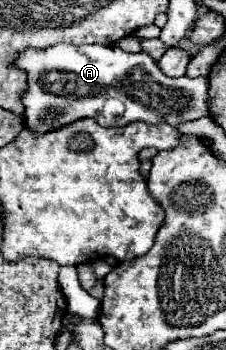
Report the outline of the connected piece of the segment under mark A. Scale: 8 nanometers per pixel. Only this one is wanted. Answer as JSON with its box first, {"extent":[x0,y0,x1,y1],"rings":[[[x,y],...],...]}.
{"extent":[16,44,210,132],"rings":[[[56,44],[46,50],[26,50],[16,58],[16,66],[26,70],[28,74],[28,90],[24,94],[24,118],[26,126],[34,132],[50,132],[60,126],[66,126],[80,118],[96,118],[100,126],[126,126],[130,122],[142,120],[146,124],[158,124],[168,122],[170,126],[178,126],[188,120],[198,120],[202,116],[208,116],[210,110],[210,94],[208,94],[208,78],[170,78],[160,68],[158,62],[152,60],[146,52],[130,54],[120,50],[118,46],[100,46],[100,44]]]}

